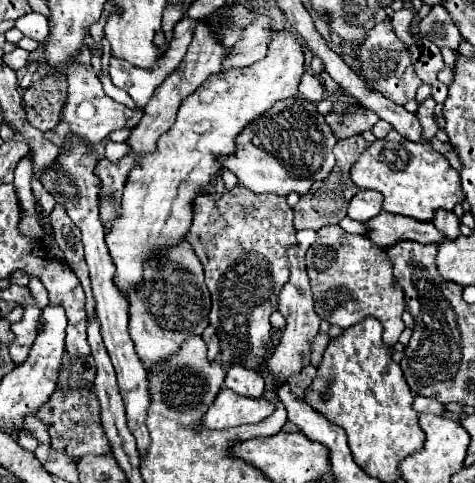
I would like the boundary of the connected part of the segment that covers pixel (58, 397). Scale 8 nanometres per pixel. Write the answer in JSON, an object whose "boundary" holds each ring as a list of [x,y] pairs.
{"boundary":[[[56,388],[50,400],[36,412],[36,418],[46,424],[52,440],[52,448],[64,450],[68,456],[82,458],[86,454],[94,454],[94,456],[112,454],[110,440],[106,438],[104,428],[100,424],[100,404],[94,388],[84,388],[84,390]]]}

